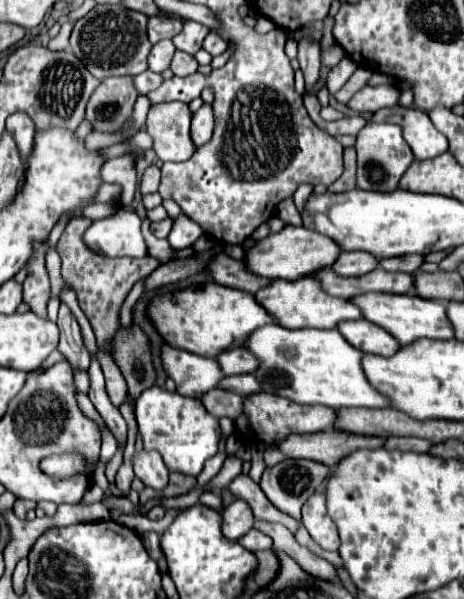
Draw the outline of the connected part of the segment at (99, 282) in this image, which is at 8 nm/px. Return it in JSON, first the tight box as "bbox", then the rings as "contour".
{"bbox":[57,217,161,349],"contour":[[[85,217],[71,219],[69,225],[65,227],[59,243],[57,243],[57,251],[59,251],[61,261],[63,261],[61,275],[75,289],[79,305],[95,331],[97,345],[109,349],[107,339],[111,339],[111,331],[115,331],[115,327],[119,325],[119,309],[121,309],[125,297],[129,295],[131,287],[137,281],[145,279],[151,271],[155,271],[161,265],[161,261],[157,257],[151,257],[151,255],[141,257],[141,259],[135,259],[135,257],[113,259],[107,255],[97,255],[83,241],[83,233],[89,229],[89,225],[91,225],[91,219],[85,219]]]}

